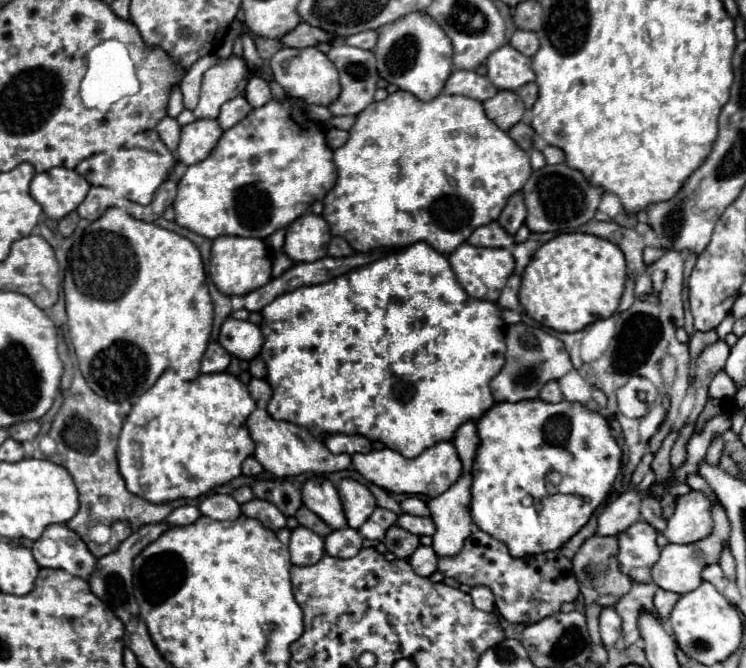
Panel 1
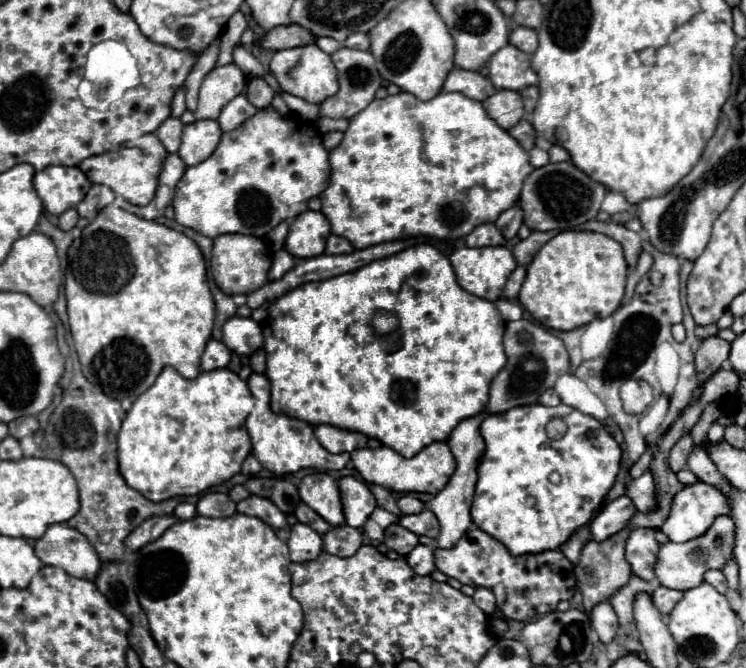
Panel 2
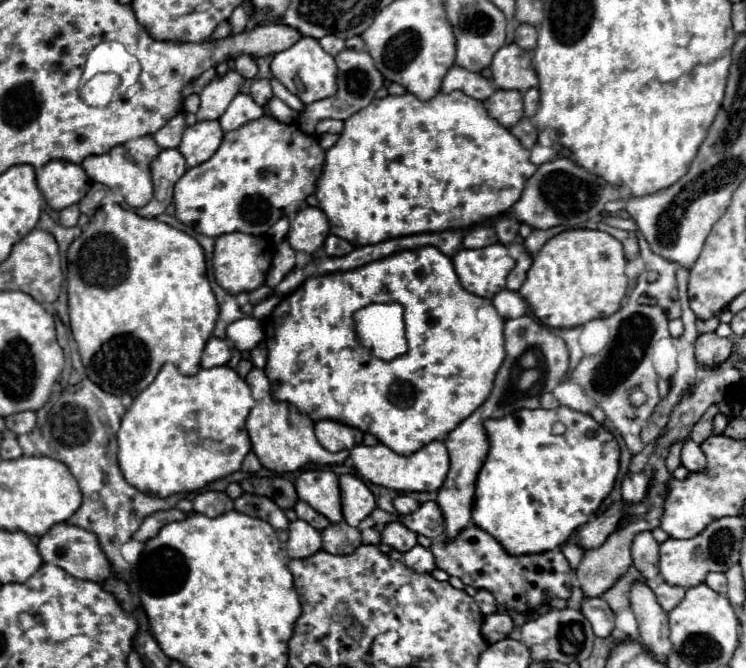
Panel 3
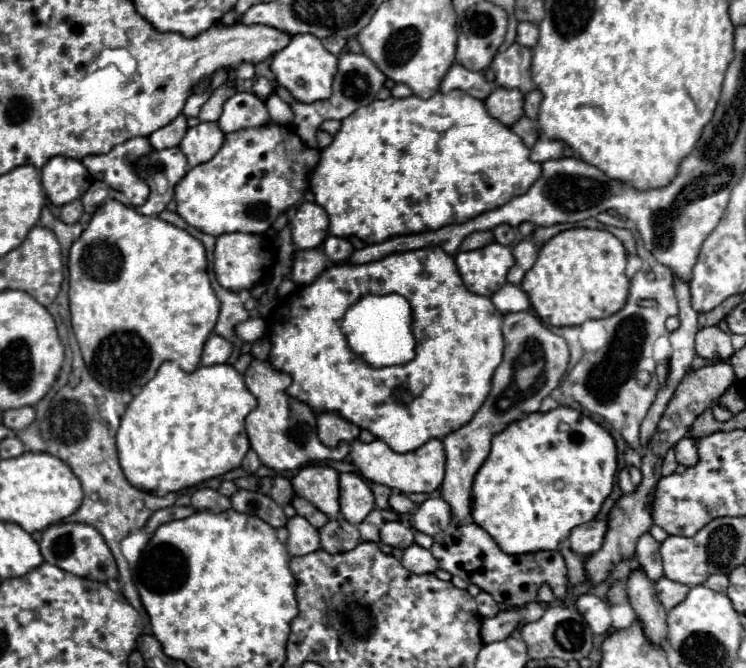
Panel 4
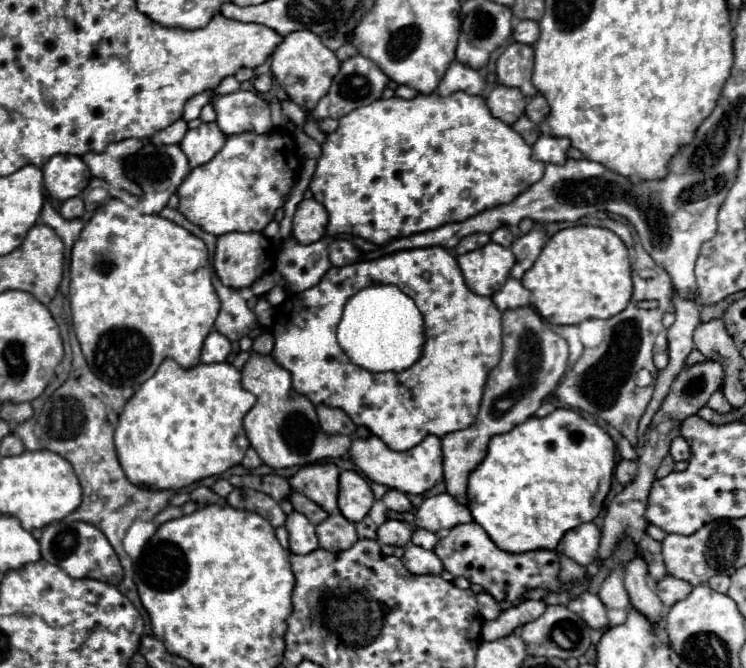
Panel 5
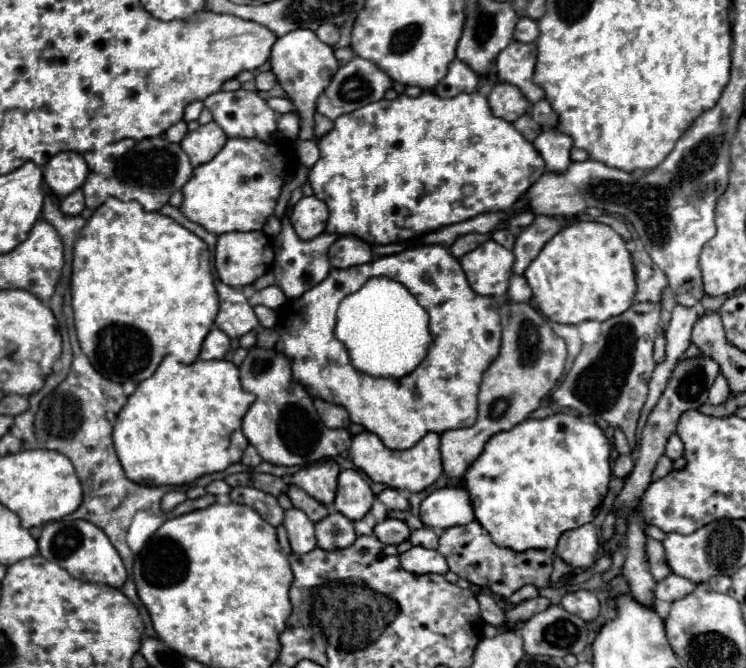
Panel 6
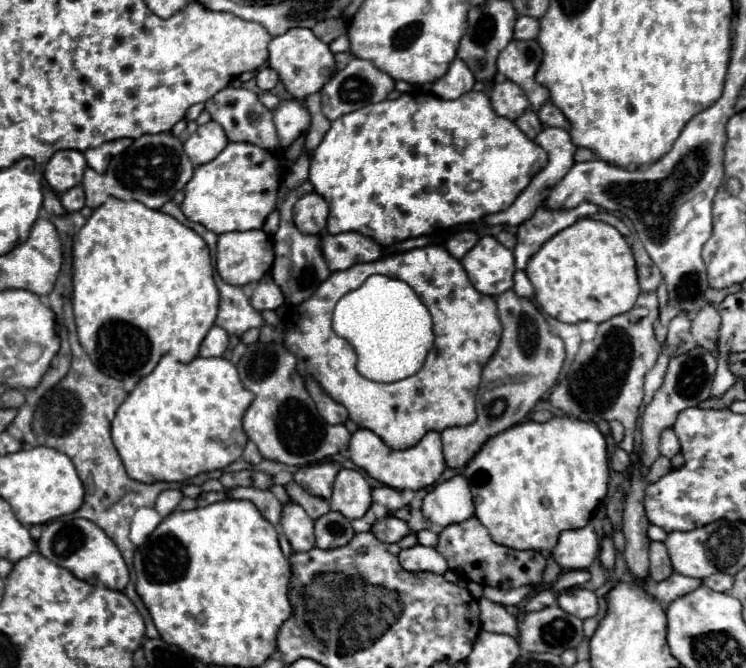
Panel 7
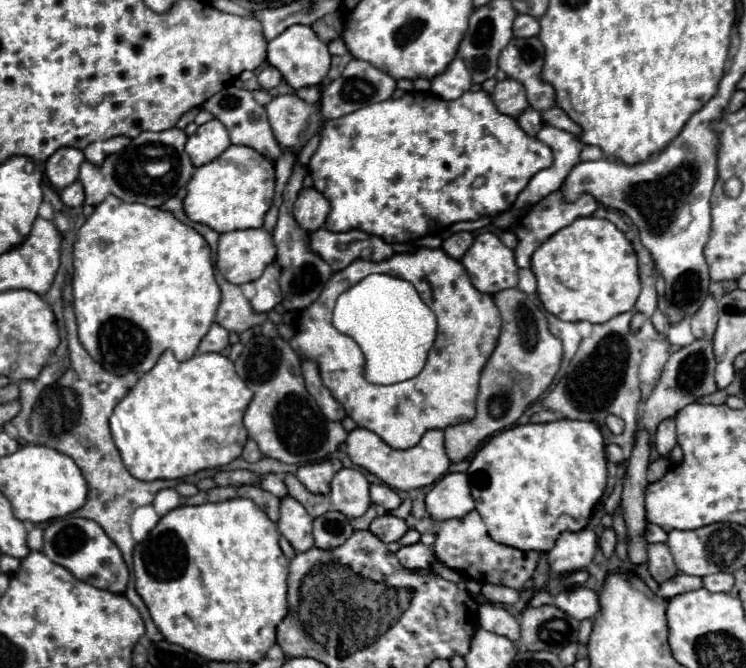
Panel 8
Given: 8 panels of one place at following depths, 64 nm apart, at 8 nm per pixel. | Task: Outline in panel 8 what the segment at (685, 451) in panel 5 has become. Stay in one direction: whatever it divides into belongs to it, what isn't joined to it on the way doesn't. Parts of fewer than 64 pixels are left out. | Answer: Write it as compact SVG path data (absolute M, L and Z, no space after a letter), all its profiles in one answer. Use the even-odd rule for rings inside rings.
M674 420L662 422L658 426L658 432L654 436L654 446L660 452L660 456L670 456L672 448L676 446L676 428L674 428Z

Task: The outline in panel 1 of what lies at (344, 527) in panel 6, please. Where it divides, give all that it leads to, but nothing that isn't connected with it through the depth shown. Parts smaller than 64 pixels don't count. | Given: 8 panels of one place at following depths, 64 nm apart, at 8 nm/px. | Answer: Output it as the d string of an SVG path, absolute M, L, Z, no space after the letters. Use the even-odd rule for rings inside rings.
M344 528L344 530L334 530L328 538L324 538L326 544L326 554L334 558L352 558L360 552L362 548L362 536L358 530Z

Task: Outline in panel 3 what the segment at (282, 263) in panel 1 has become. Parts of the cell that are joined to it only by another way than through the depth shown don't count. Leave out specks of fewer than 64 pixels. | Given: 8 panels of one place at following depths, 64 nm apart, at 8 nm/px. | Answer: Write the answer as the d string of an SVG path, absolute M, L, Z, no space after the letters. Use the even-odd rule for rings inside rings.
M284 240L276 254L274 254L274 262L272 262L272 268L268 272L268 280L266 284L268 286L276 286L276 282L280 282L284 278L284 274L288 274L296 264L294 264L294 258L296 258L296 252L288 246L288 242Z

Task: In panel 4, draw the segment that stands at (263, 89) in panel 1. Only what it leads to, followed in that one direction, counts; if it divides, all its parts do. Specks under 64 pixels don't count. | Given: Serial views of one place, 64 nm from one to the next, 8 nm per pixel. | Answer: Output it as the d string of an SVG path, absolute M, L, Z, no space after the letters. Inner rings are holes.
M256 78L252 90L254 90L254 94L256 94L260 100L266 100L266 98L272 94L272 84L270 84L270 80L266 80L266 78Z

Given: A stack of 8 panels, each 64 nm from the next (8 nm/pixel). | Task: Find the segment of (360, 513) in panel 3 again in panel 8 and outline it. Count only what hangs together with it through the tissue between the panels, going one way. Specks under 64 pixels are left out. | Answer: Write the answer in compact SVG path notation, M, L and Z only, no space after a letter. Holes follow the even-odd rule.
M342 468L332 480L332 510L342 512L346 518L358 518L370 508L370 484L356 468Z

